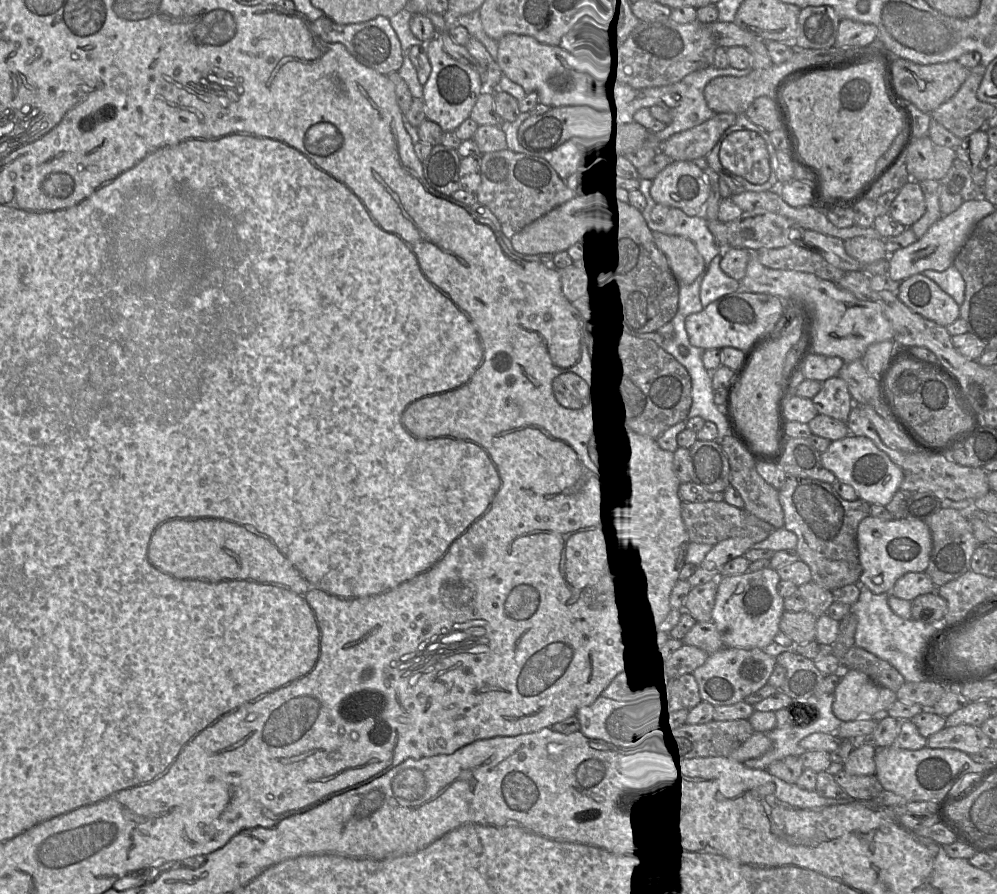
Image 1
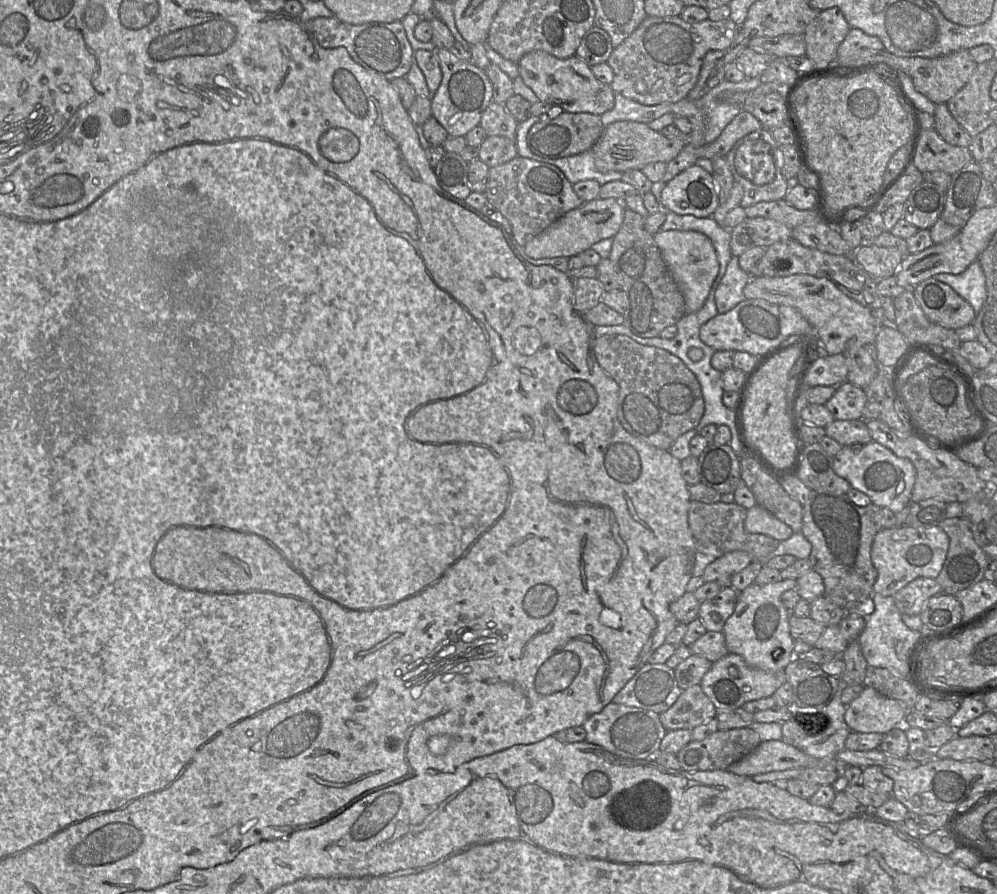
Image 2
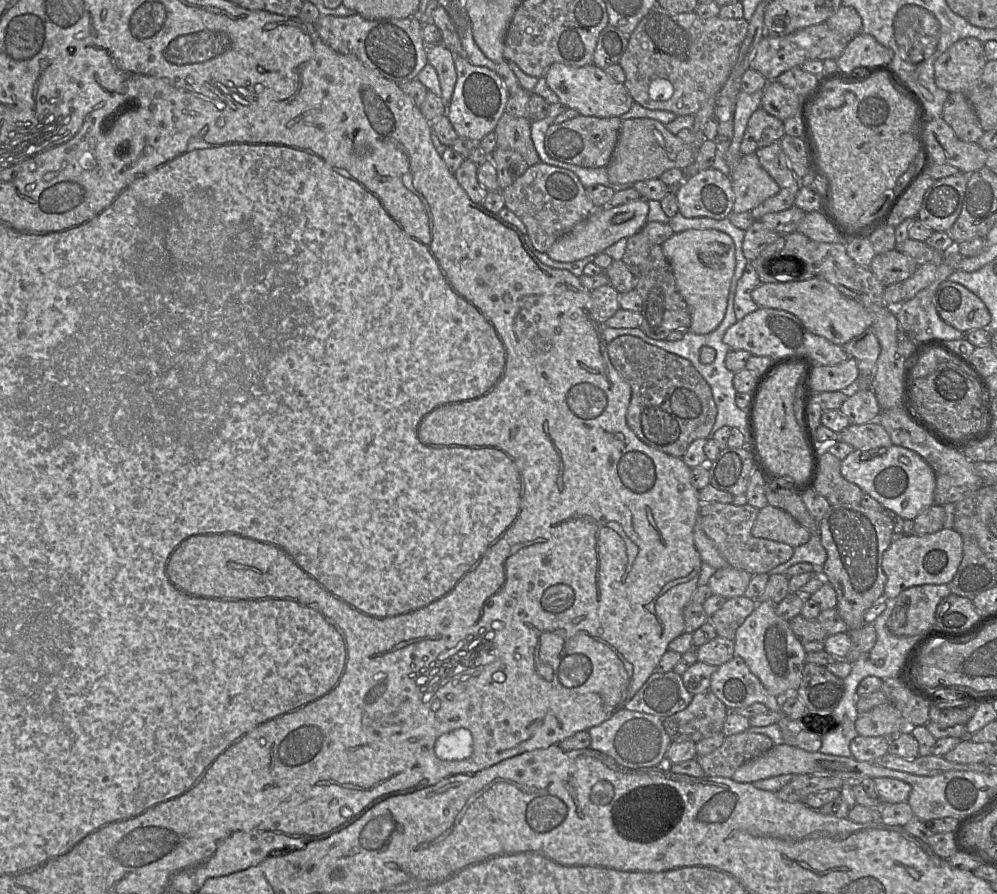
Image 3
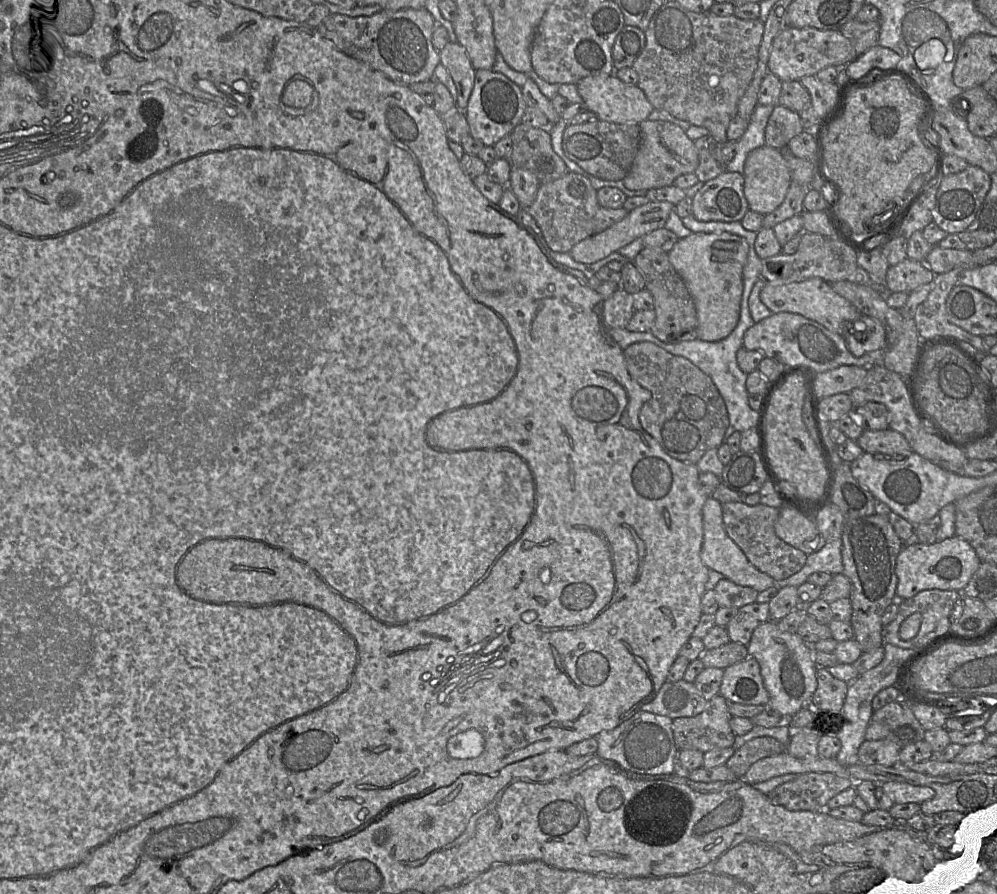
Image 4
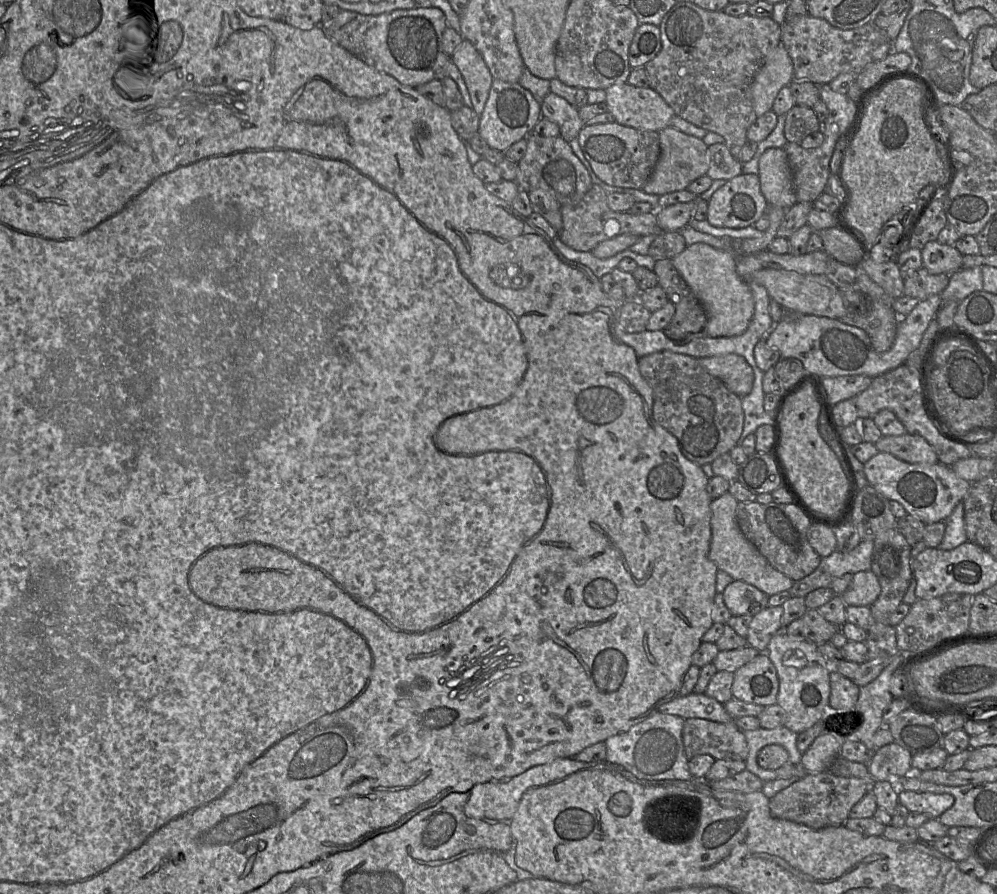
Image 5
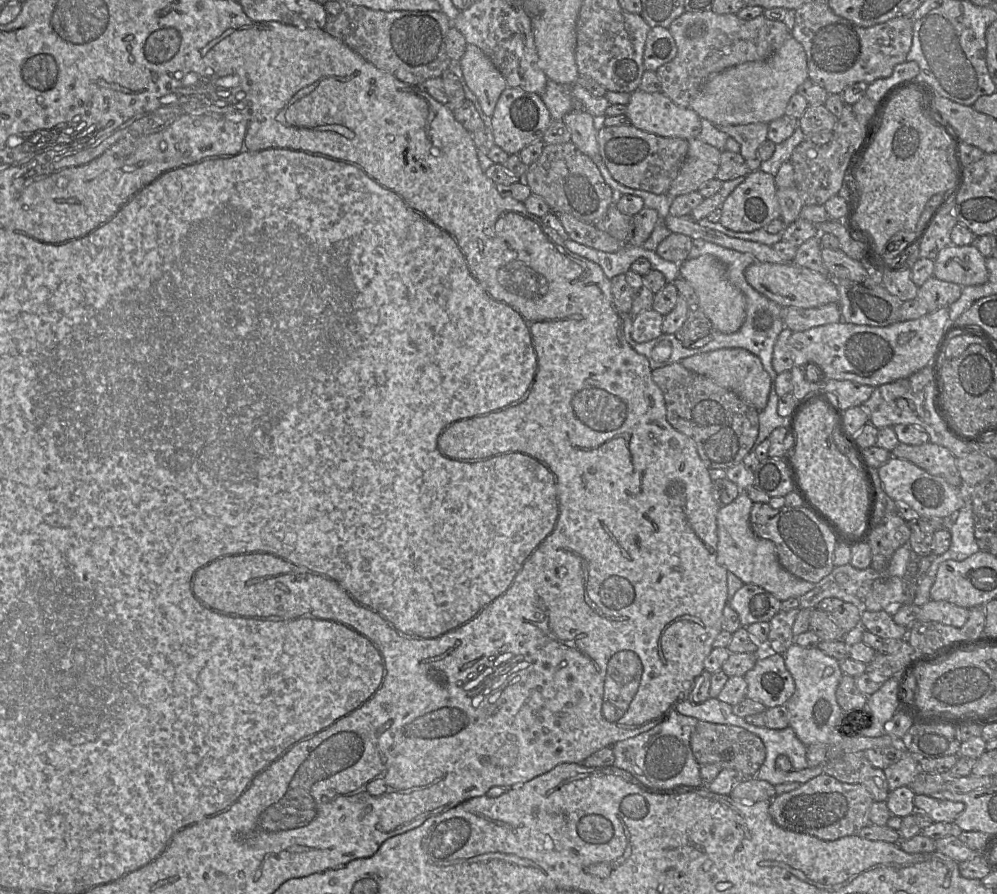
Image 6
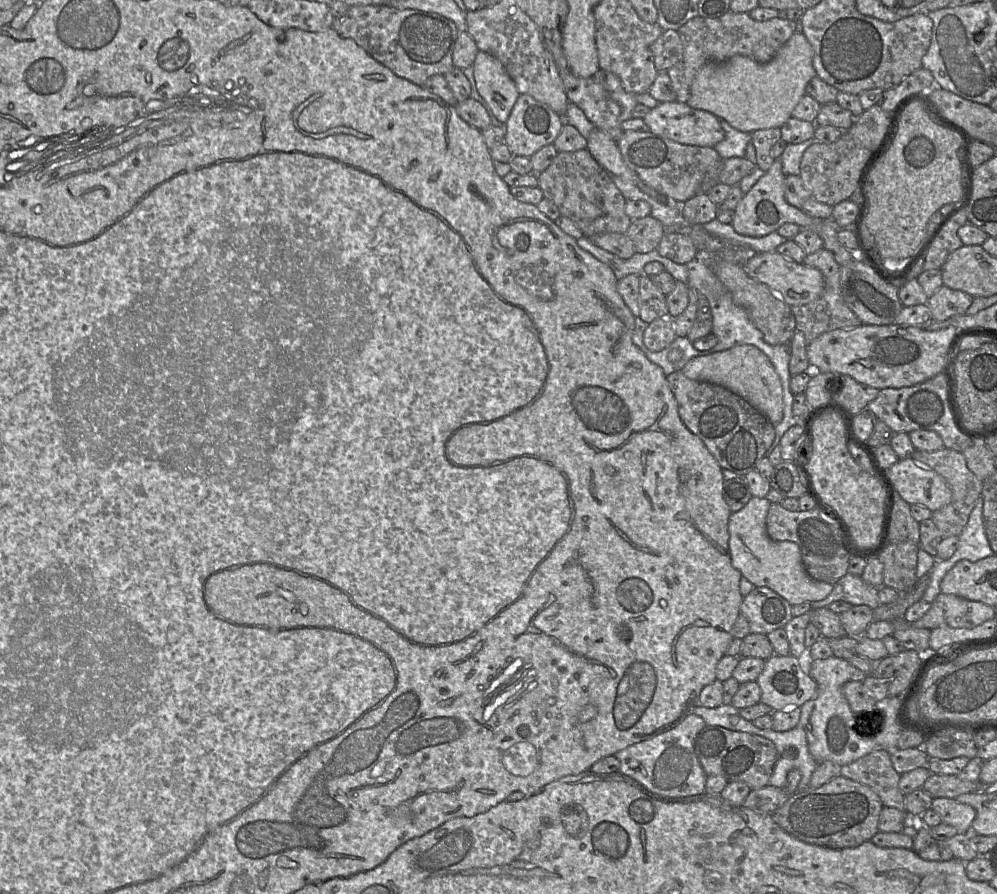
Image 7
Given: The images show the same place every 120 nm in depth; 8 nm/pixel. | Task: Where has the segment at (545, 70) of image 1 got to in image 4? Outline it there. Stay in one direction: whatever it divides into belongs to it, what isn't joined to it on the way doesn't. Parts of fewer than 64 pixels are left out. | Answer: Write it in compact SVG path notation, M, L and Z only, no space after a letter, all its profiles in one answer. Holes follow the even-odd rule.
M614 75L590 76L576 84L586 110L594 113L599 120L616 124L639 124L648 120L654 110L643 90L637 86L627 85Z

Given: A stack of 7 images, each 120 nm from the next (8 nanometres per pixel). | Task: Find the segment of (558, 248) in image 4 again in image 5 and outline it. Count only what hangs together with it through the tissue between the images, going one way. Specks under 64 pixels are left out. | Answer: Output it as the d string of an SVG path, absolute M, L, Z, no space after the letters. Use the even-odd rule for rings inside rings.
M594 184L576 205L561 206L563 226L557 232L558 238L576 251L592 251L600 242L620 234L633 234L638 237L663 232L657 223L654 211L646 214L616 212L607 204L607 194L599 185Z

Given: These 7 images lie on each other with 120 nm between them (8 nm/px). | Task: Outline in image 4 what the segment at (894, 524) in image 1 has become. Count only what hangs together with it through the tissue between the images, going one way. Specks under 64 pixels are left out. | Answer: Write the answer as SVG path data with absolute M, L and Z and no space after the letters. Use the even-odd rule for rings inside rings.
M956 535L933 544L905 545L896 560L895 572L898 578L896 595L909 599L924 590L962 591L981 562L973 547Z

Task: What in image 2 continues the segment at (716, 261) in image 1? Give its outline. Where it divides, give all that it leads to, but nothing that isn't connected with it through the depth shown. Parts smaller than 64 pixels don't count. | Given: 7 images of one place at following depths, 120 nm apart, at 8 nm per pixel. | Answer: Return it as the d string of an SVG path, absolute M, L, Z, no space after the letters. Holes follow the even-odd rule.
M732 256L726 272L719 282L714 301L719 313L725 313L745 300L743 289L750 281L751 275L746 273L738 264L738 257Z

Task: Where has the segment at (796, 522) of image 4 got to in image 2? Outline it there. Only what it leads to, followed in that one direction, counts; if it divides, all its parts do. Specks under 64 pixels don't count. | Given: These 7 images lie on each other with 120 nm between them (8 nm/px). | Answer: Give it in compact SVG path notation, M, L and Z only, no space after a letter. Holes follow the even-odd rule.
M758 505L747 509L744 529L748 533L763 534L779 542L787 540L794 533L788 525Z

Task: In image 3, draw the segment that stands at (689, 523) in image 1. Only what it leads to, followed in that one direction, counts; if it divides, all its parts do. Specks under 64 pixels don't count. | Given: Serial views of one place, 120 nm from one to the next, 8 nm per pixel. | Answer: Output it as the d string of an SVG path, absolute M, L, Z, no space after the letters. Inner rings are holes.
M709 502L702 503L698 515L705 534L714 542L721 556L737 569L751 575L770 573L775 567L786 563L792 556L794 548L786 543L757 538L751 534L759 509L749 505Z

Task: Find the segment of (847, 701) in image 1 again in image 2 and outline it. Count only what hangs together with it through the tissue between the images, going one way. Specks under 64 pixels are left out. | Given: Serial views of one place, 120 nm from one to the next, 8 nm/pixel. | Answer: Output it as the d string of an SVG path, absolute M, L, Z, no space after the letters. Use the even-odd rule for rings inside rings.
M862 686L859 695L845 709L844 719L851 732L887 734L894 728L906 732L907 709L898 700L886 697L869 686Z

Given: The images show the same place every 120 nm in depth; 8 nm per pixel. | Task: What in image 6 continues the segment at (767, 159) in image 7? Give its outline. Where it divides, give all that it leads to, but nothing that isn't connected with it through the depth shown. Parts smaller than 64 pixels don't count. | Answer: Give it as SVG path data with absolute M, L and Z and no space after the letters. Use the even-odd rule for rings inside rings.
M768 123L715 126L740 144L739 153L745 159L750 172L759 170L762 160L758 157L758 148L767 140Z

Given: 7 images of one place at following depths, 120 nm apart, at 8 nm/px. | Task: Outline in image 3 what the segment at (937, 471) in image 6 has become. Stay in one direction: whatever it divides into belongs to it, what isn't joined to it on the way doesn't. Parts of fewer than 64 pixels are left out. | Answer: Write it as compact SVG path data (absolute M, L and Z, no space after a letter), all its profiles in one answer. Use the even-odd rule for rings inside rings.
M876 421L861 425L850 424L839 432L839 441L861 451L888 448L893 445L887 431Z

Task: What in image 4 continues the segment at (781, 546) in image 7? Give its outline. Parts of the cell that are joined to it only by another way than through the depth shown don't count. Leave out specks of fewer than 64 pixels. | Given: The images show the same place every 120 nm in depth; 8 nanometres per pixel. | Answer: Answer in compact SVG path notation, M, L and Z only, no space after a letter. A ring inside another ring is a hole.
M708 497L702 508L702 523L703 542L701 559L705 566L721 573L726 579L740 586L752 587L757 592L774 587L776 580L751 564L744 552L727 535L722 518L722 503L712 497Z

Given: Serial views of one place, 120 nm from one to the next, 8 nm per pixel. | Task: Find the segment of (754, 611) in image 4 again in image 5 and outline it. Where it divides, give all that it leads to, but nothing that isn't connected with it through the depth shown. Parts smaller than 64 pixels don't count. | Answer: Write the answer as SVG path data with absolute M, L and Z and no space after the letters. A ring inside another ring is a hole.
M768 606L752 616L746 636L748 645L760 652L766 652L772 637L777 633L785 633L781 623L782 613L782 606Z

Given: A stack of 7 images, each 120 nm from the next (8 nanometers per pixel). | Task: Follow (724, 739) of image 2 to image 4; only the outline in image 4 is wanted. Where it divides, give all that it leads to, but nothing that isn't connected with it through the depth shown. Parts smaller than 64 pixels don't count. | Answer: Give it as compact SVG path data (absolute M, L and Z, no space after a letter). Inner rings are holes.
M756 737L736 748L725 766L737 778L743 778L744 774L755 762L766 757L778 755L784 751L785 747L775 738Z

